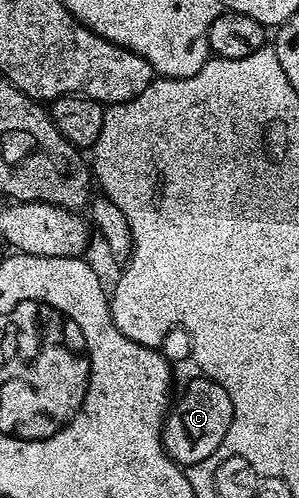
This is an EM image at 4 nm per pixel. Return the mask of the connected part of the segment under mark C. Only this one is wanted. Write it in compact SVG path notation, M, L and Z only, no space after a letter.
M197 377L182 391L182 396L173 400L166 412L166 422L162 424L162 444L167 455L183 468L204 461L224 441L228 425L232 425L234 406L228 393L216 381Z

